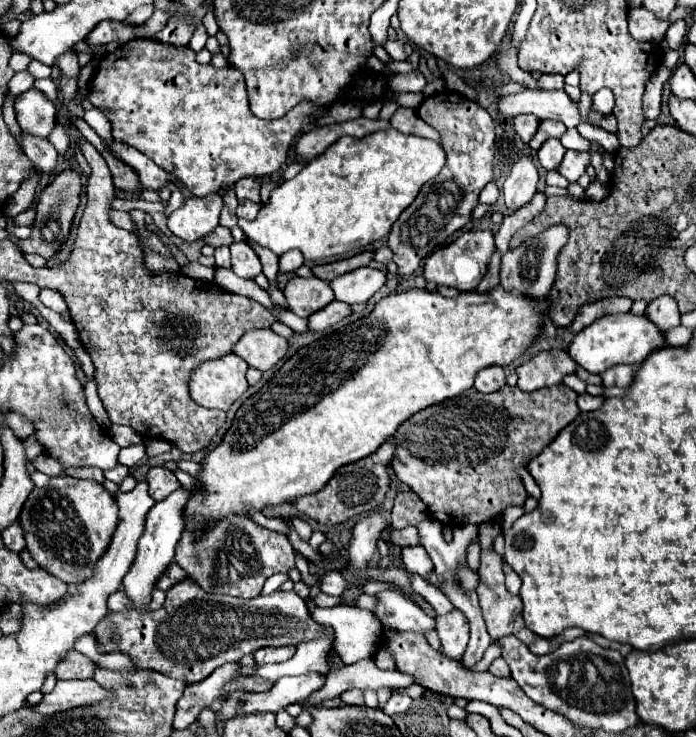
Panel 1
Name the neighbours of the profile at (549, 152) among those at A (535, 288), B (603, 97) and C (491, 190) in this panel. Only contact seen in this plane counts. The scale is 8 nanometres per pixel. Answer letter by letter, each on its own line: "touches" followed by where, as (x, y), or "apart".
A: apart
B: apart
C: apart

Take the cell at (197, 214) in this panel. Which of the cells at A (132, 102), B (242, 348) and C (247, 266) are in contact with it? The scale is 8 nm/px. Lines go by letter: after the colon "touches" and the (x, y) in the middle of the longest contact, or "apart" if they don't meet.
A: touches (205, 194)
B: apart
C: apart

